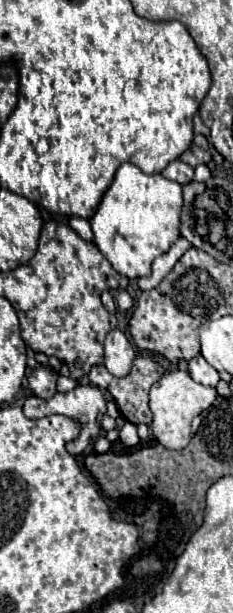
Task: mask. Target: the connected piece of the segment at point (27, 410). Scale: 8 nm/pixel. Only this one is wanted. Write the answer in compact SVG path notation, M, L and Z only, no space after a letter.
M78 384L74 390L64 392L64 394L58 392L50 400L42 400L42 398L30 396L24 402L24 408L22 410L24 410L24 414L28 418L44 418L44 416L52 416L52 414L62 414L62 416L68 416L68 418L76 420L80 424L80 436L66 446L66 450L72 456L76 456L76 454L82 454L86 450L86 446L98 436L98 432L100 432L100 420L106 414L106 400L104 400L104 394L96 386L92 386L92 384L88 384L88 386Z

